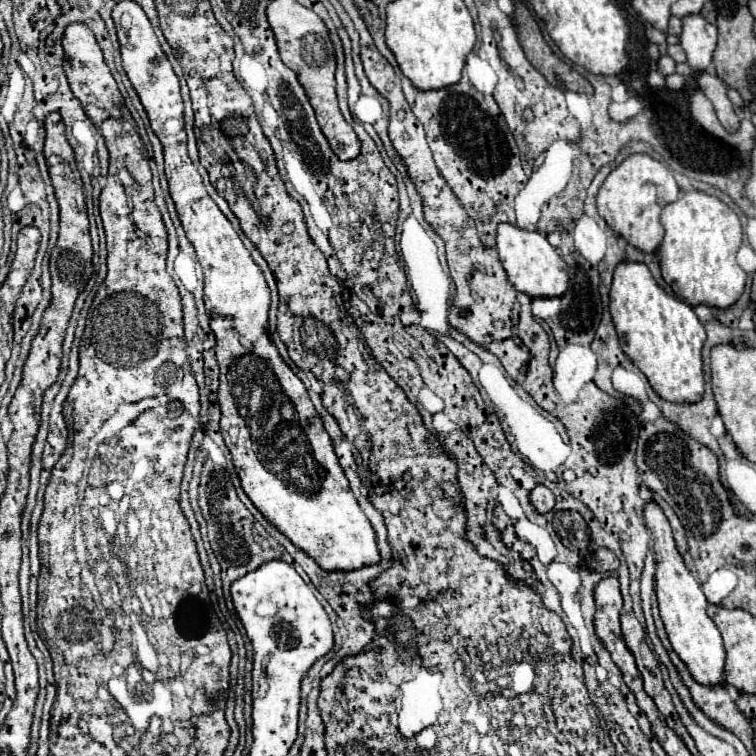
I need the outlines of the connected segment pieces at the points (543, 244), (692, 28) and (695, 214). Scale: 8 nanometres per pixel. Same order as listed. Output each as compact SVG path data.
M511 223L497 225L497 251L499 261L505 267L509 281L515 289L529 297L561 297L567 291L567 265L559 251L549 245L547 235L539 231L527 231Z
M701 15L683 17L681 45L687 53L687 63L695 71L705 71L711 67L713 51L717 45L717 27L707 23Z
M685 191L677 201L663 207L661 223L665 227L665 237L659 247L659 257L667 285L689 305L705 303L719 309L733 305L743 293L747 279L747 273L735 261L735 253L743 239L737 213L713 195Z

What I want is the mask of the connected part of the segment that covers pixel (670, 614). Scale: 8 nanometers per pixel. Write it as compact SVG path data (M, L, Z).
M655 501L645 503L643 521L653 537L653 551L657 559L655 593L659 599L659 611L661 611L661 619L665 623L669 641L673 649L677 651L677 655L685 661L685 665L689 665L689 671L693 673L693 677L697 677L697 681L701 681L703 685L715 685L717 681L723 681L725 649L723 649L723 639L721 639L719 629L705 613L707 599L701 591L701 585L693 577L693 573L687 569L681 553L677 551L671 525L663 509Z

